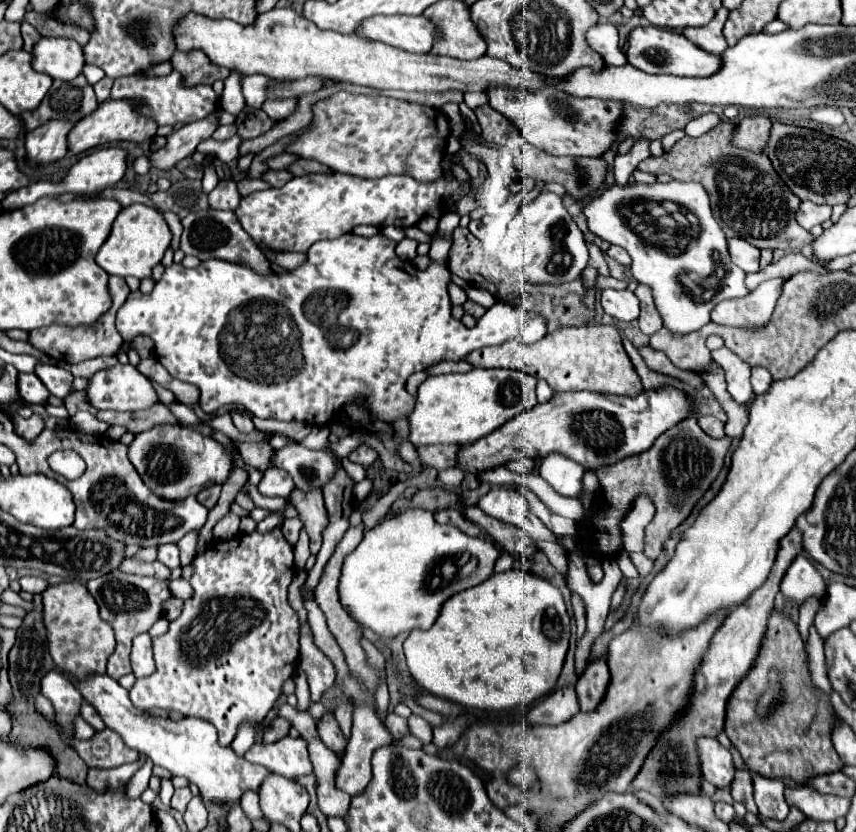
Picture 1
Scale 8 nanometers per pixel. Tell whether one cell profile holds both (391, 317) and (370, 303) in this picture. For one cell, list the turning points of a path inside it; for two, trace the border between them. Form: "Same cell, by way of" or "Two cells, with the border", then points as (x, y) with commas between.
Same cell, by way of (390, 311)

